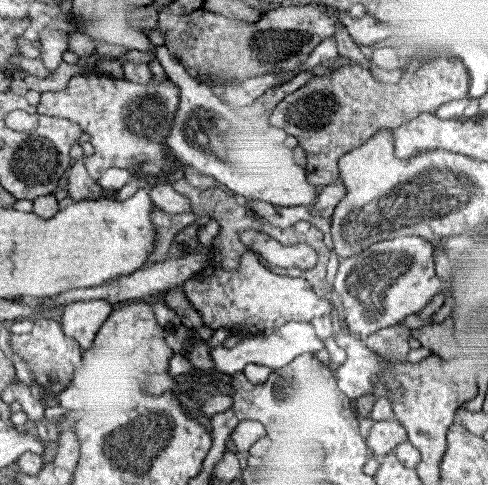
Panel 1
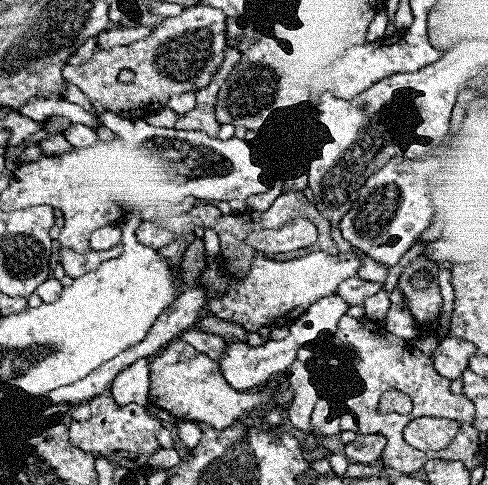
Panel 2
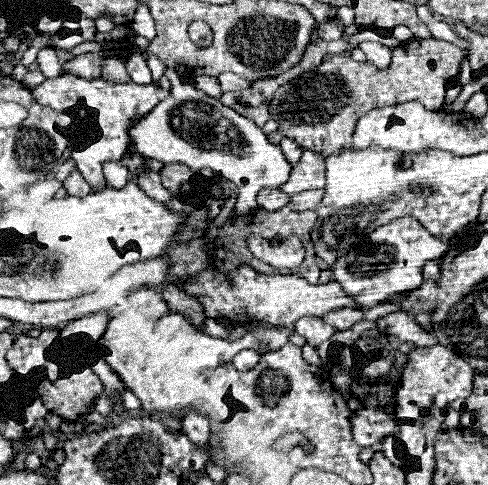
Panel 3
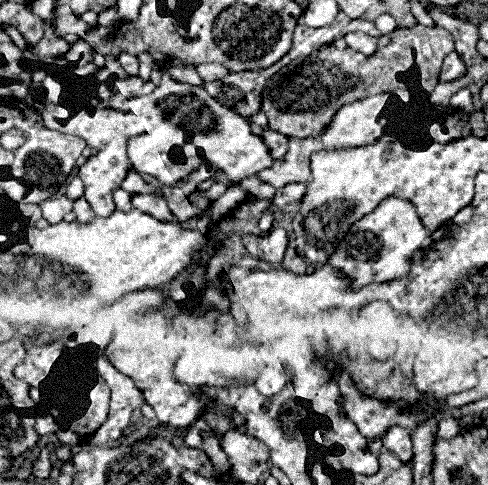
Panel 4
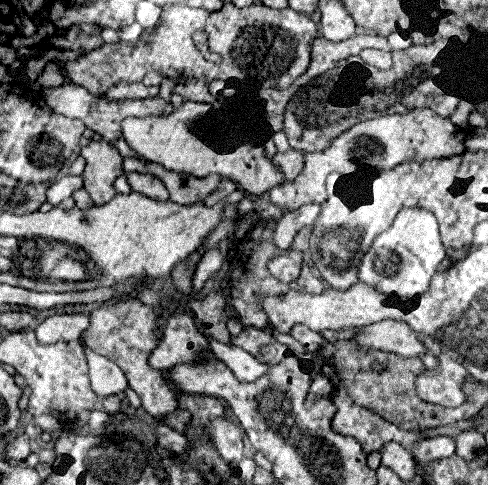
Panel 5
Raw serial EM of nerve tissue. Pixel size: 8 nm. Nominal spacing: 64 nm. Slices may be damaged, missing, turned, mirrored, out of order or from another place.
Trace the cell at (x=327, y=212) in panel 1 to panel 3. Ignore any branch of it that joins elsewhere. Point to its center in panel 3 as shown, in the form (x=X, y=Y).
(x=308, y=200)

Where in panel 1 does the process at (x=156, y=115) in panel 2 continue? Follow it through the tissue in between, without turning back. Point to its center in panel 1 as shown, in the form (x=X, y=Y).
(x=234, y=95)

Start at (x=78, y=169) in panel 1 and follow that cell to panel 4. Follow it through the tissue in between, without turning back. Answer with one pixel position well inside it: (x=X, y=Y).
(x=82, y=209)

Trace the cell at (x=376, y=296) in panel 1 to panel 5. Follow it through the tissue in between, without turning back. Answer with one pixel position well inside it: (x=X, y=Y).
(x=402, y=262)

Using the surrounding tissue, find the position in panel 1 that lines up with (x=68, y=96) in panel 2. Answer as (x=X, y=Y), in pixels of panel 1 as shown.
(x=149, y=34)

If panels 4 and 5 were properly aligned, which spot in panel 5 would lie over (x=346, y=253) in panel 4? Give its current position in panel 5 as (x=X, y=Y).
(x=365, y=271)

